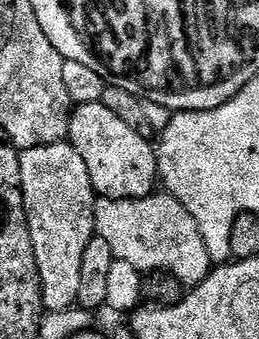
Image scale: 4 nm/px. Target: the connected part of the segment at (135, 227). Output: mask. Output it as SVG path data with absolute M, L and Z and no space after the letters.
M152 194L140 200L105 200L95 202L95 235L105 238L116 260L137 266L144 274L168 272L184 286L200 284L213 265L209 250L205 250L205 238L193 222L193 214L170 194Z

